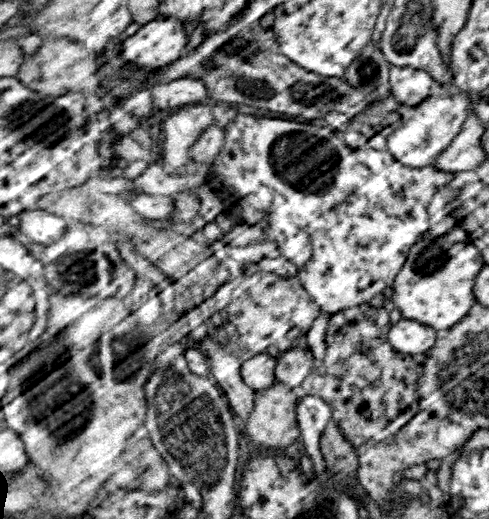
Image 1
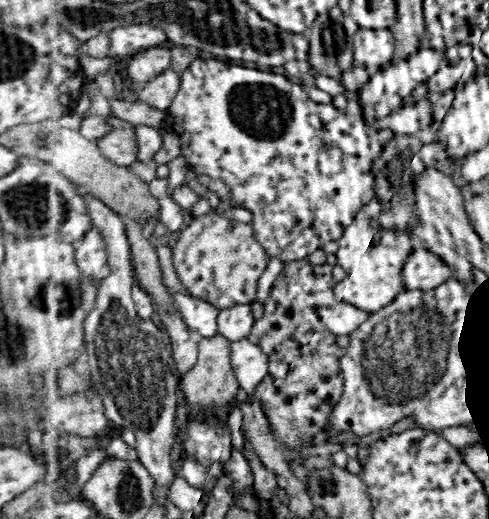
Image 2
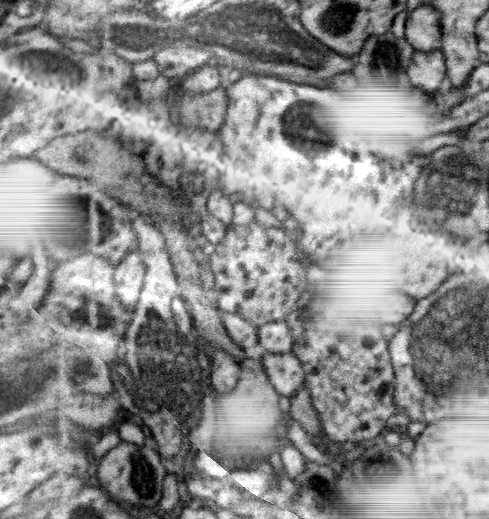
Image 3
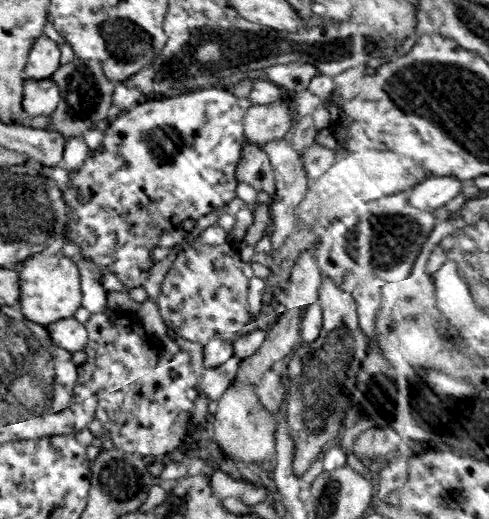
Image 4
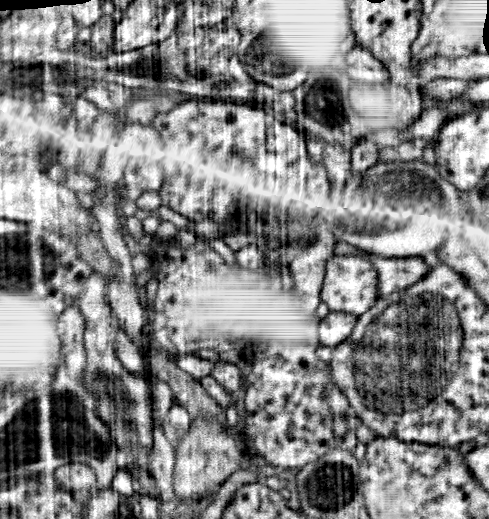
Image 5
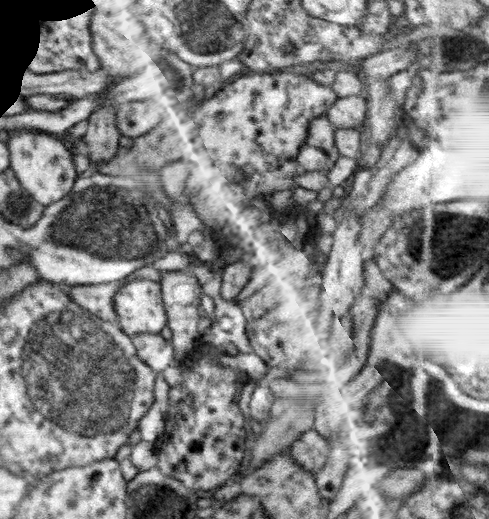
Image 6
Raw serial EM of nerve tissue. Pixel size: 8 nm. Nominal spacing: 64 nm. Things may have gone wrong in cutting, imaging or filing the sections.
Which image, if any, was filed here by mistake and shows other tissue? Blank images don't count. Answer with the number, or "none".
none

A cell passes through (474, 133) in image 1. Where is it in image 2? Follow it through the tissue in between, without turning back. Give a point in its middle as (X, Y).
(405, 121)

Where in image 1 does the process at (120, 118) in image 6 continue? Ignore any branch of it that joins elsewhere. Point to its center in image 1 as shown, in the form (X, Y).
(410, 87)

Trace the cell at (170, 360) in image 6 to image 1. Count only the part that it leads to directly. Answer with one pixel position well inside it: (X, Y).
(408, 337)

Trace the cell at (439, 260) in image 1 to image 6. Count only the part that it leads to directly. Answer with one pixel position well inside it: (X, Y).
(139, 308)

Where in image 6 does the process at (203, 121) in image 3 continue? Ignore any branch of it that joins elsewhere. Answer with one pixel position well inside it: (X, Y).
(350, 113)

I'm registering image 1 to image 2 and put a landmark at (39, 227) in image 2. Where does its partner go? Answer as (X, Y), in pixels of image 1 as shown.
(89, 291)

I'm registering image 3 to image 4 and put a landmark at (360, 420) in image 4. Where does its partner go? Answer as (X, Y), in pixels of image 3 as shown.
(105, 390)

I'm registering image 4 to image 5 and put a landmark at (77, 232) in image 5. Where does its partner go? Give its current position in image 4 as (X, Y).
(320, 215)

